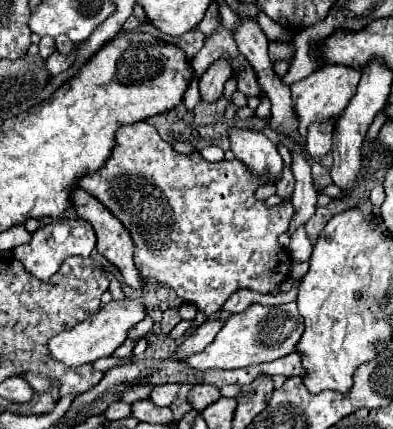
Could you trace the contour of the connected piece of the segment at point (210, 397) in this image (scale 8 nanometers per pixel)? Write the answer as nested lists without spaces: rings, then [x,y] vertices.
[[[196,384],[188,394],[190,406],[198,412],[202,412],[206,406],[216,402],[218,398],[220,398],[220,390],[216,386],[210,386],[210,384]]]

